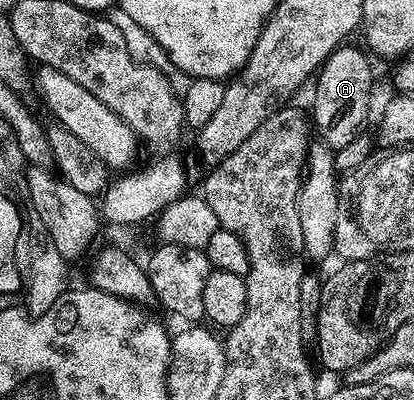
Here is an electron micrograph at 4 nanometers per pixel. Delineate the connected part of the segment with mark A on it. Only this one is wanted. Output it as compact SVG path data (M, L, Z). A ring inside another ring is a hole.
M350 46L337 47L318 68L316 78L313 80L315 83L312 123L313 126L314 123L318 126L317 136L321 142L331 149L348 145L348 141L352 141L352 137L359 135L365 128L362 126L370 115L370 94L374 91L374 71L370 68L371 56L361 46L360 48Z

